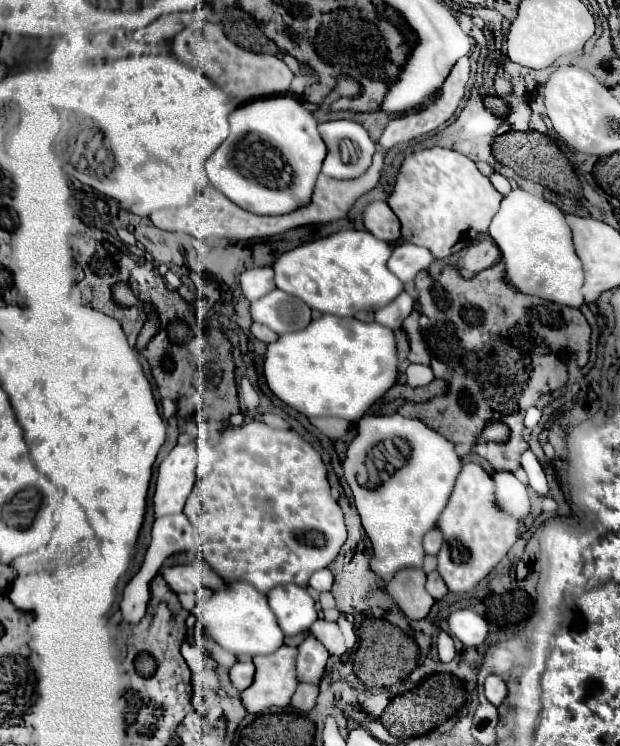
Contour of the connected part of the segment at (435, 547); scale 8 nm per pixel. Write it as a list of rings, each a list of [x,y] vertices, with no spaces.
[[[432,528],[426,536],[424,536],[424,552],[426,554],[438,554],[442,546],[442,532],[438,528]]]

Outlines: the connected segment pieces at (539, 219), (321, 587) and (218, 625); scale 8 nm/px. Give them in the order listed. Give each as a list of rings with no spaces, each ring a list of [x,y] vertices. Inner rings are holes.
[[[514,188],[502,200],[488,232],[498,244],[506,272],[520,292],[574,308],[584,304],[582,262],[574,252],[572,230],[558,206],[522,188]]]
[[[322,568],[322,570],[316,570],[316,572],[312,574],[310,586],[312,586],[314,590],[318,590],[318,592],[328,592],[328,590],[332,588],[332,580],[334,580],[332,572],[330,572],[328,568]]]
[[[226,582],[226,590],[198,590],[196,606],[192,614],[198,620],[198,628],[206,632],[218,646],[232,654],[272,654],[282,646],[284,634],[276,622],[276,614],[270,610],[262,592],[254,590],[248,582]]]

